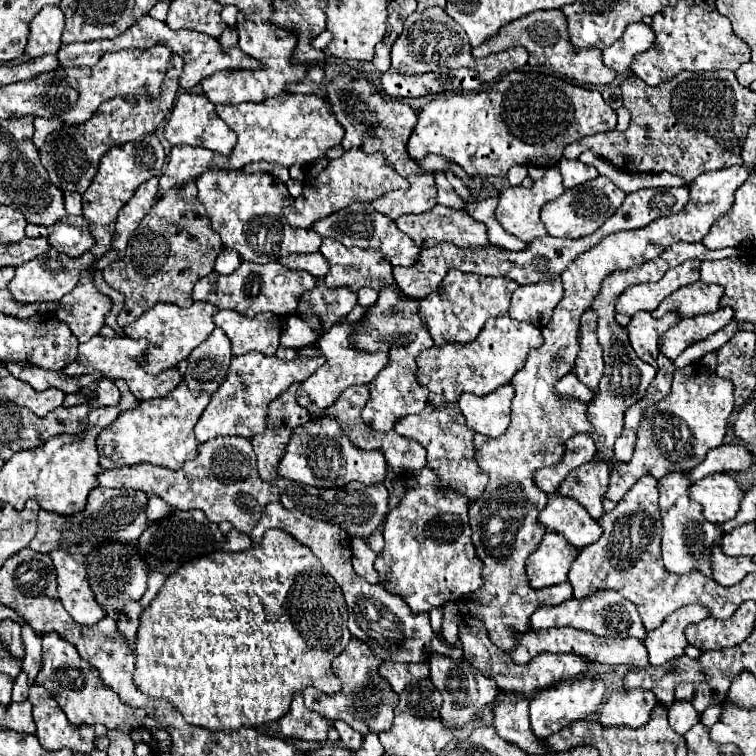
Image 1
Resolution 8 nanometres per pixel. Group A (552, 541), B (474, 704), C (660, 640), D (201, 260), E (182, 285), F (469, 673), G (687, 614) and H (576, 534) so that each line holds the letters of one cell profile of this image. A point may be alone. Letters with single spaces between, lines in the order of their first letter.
A
B F
C G
D E
H

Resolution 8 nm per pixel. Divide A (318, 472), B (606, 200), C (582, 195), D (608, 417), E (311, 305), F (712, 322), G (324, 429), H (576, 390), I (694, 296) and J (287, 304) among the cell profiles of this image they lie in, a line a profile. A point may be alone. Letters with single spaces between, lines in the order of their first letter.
A G
B C
D
E
F
H
I
J

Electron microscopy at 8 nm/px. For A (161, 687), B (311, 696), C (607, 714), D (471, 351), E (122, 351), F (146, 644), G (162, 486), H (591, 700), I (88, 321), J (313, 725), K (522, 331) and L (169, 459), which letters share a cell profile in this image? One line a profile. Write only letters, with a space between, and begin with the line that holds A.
A F
B
C
D K
E
G
H
I
J
L

